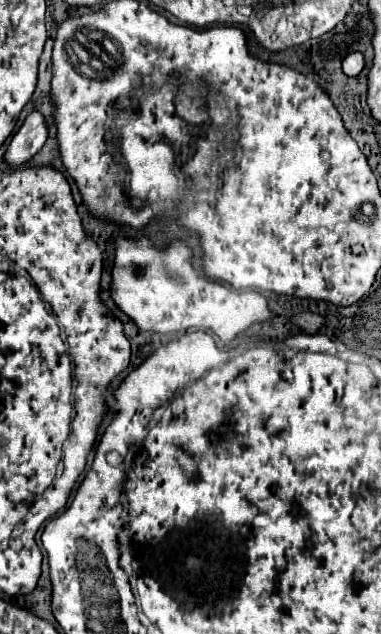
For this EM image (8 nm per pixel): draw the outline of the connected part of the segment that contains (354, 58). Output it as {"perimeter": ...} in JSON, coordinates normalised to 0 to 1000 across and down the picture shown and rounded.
{"perimeter":[[[924,82],[898,98],[908,120],[940,120],[955,110],[955,88],[945,82]]]}

